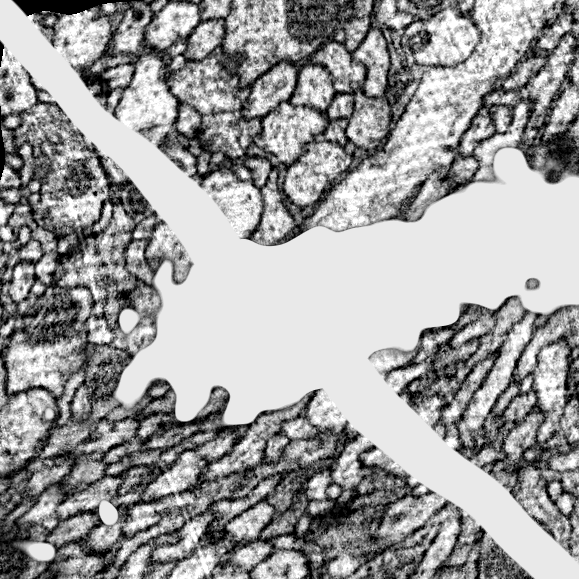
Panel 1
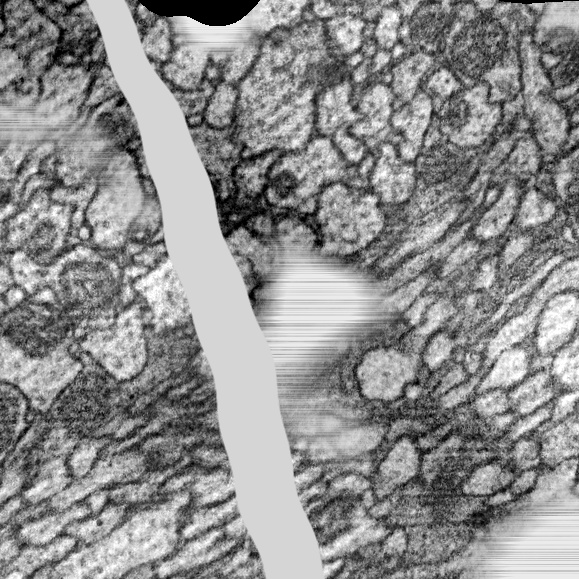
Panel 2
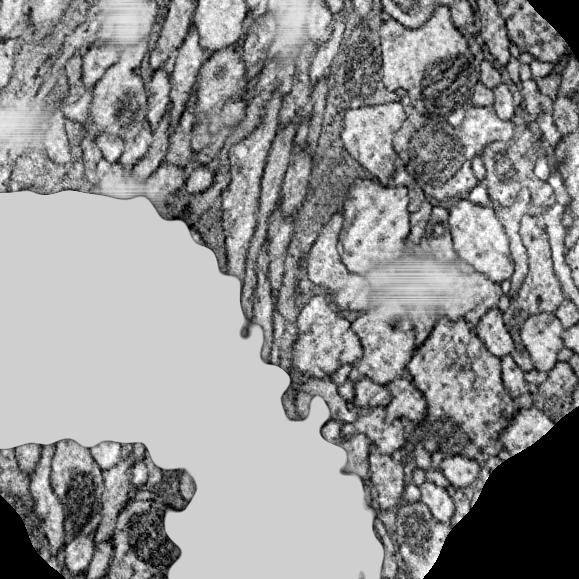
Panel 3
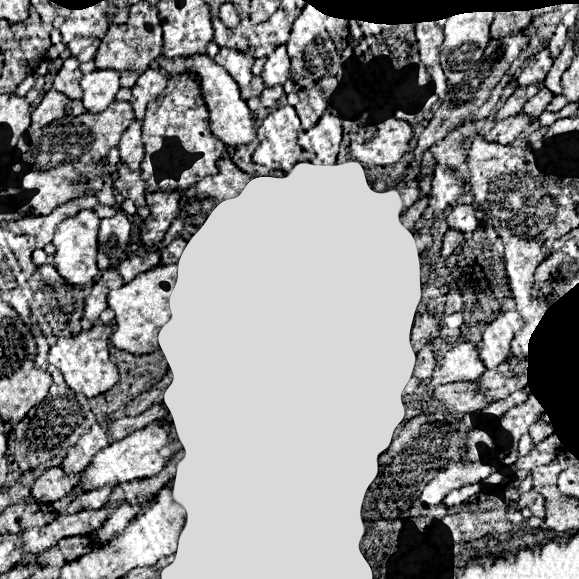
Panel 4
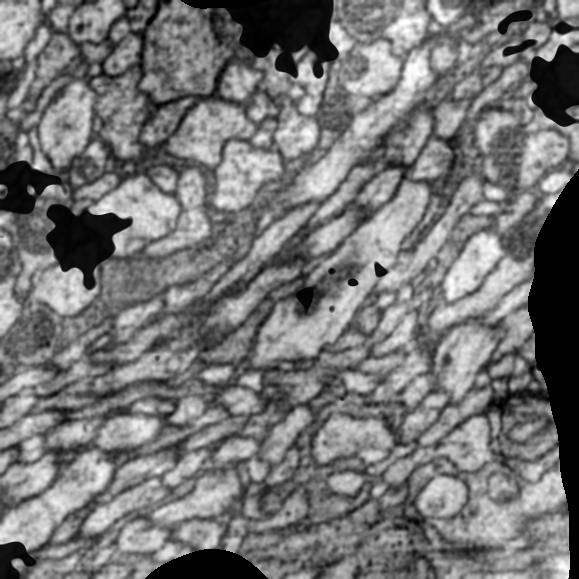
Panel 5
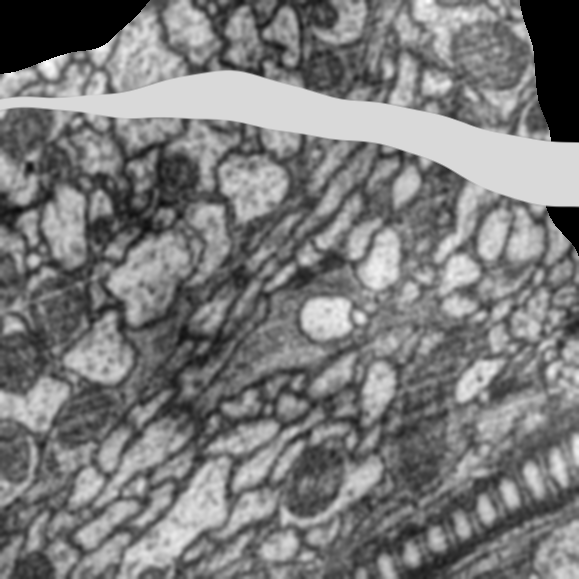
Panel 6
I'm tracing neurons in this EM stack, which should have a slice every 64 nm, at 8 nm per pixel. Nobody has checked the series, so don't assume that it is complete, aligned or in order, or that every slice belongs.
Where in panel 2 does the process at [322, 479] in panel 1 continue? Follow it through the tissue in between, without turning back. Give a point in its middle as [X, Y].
[354, 484]

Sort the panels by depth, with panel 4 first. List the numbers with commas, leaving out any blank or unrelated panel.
4, 6, 2, 3, 5, 1

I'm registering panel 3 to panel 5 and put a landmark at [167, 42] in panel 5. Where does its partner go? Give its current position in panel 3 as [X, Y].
[475, 375]

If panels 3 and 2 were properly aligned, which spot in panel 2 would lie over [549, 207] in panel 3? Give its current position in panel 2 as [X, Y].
[45, 170]

